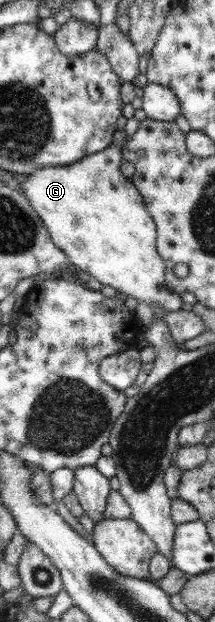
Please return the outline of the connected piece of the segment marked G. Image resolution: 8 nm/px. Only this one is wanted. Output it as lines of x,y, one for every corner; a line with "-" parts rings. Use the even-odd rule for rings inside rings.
116,131
112,145
107,150
85,155
68,166
41,167
24,175
25,181
21,183
20,191
47,228
51,242
67,255
76,272
86,272
102,286
120,291
121,297
133,297
152,306
158,304
167,312
180,310
180,297
168,291
164,284
165,267
155,250
155,223
148,215
138,189
120,171
124,160
120,149
125,142
124,131

